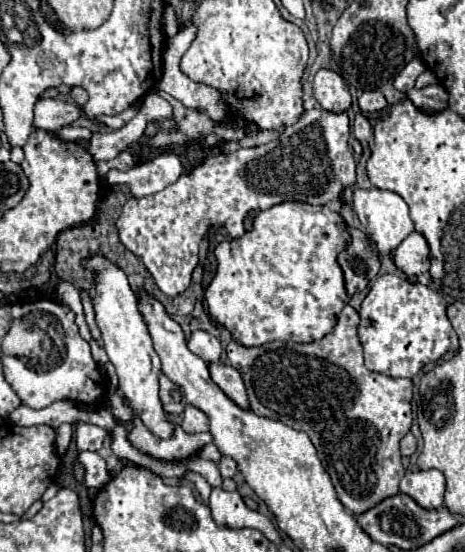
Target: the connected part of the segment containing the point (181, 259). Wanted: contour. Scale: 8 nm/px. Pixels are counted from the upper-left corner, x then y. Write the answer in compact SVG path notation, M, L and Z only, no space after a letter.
M309 109L297 123L285 127L279 139L259 147L209 155L153 197L129 199L117 229L121 243L145 263L157 287L175 297L189 287L191 273L199 265L199 247L209 229L225 227L231 239L239 239L245 235L249 211L265 211L285 201L329 205L341 199L343 191L355 181L347 113Z

